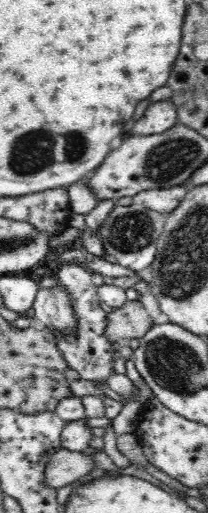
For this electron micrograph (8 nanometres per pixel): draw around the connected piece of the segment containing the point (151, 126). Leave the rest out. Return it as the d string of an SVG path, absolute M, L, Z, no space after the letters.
M172 100L150 103L144 116L133 126L132 133L142 136L162 134L178 123L177 107Z

